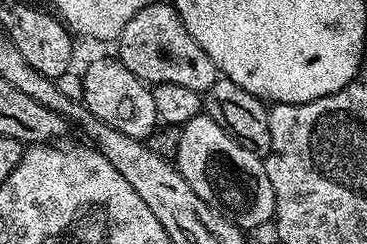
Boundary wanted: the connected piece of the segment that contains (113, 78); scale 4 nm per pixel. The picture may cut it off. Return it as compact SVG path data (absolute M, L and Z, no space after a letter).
M117 56L110 58L94 58L87 64L86 70L81 71L84 92L82 103L104 124L116 128L116 132L124 132L124 136L132 136L139 140L149 139L154 126L159 125L156 116L156 103L152 100L152 89L142 82L128 68L124 68Z

